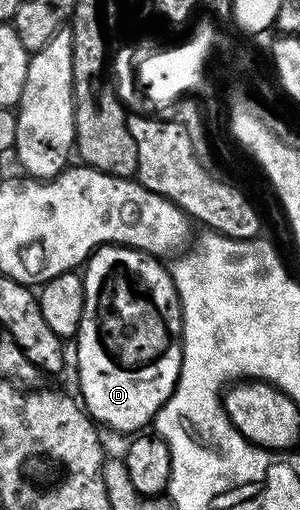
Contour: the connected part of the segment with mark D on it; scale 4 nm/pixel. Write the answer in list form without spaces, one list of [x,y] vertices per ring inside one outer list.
[[[170,338],[168,346],[162,350],[162,354],[150,356],[150,360],[138,362],[134,366],[124,366],[114,362],[104,362],[108,370],[102,370],[100,366],[92,368],[92,364],[86,360],[82,366],[82,358],[74,358],[74,374],[80,383],[80,396],[83,407],[97,425],[105,424],[116,432],[139,433],[153,423],[160,407],[172,397],[176,383],[180,377],[180,367],[184,357],[184,346],[178,346],[178,340]]]

